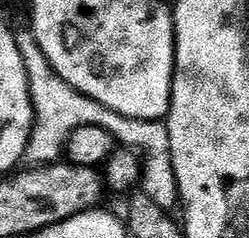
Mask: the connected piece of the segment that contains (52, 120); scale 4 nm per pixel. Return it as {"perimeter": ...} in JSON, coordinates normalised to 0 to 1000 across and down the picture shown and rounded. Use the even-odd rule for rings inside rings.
{"perimeter":[[[96,118],[64,139],[64,181],[104,277],[108,345],[120,370],[124,437],[141,513],[129,521],[129,567],[112,592],[108,676],[129,689],[205,689],[261,643],[273,576],[333,529],[426,538],[486,618],[526,622],[586,655],[586,693],[570,714],[574,811],[651,828],[663,882],[691,891],[723,849],[723,794],[691,685],[683,639],[683,555],[655,508],[554,504],[510,496],[454,462],[430,462],[369,412],[313,387],[293,361],[265,353],[185,252],[181,227],[149,185],[145,147],[124,122]],[[594,647],[594,664],[590,664]]]}

